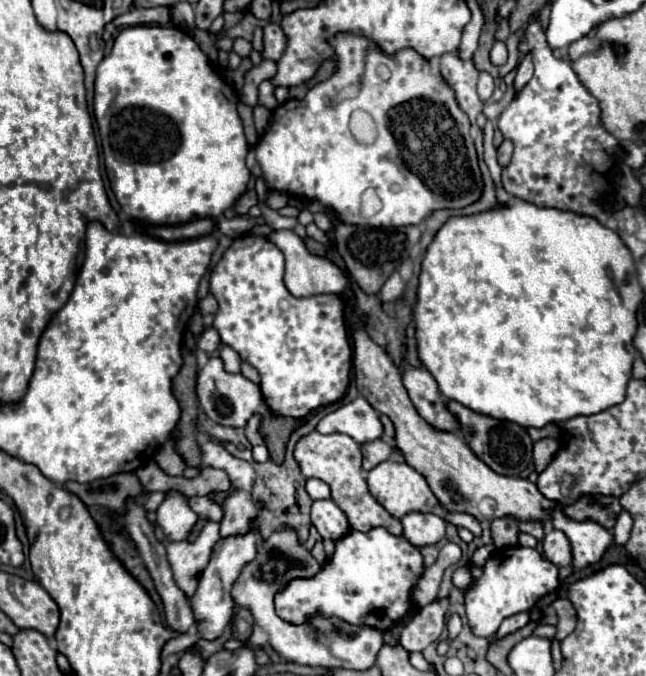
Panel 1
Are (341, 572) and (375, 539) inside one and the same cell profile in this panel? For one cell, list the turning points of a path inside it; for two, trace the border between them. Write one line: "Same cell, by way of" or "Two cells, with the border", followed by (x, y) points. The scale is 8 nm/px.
Same cell, by way of (361, 563)

